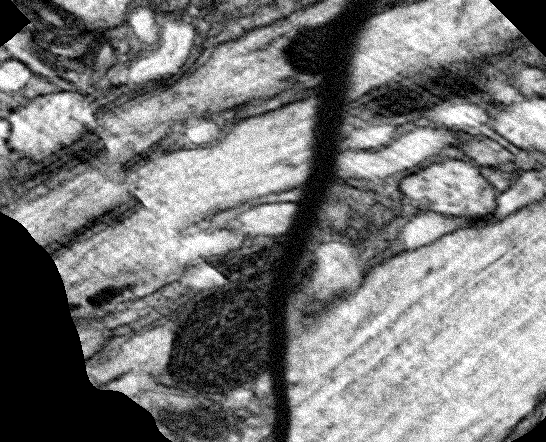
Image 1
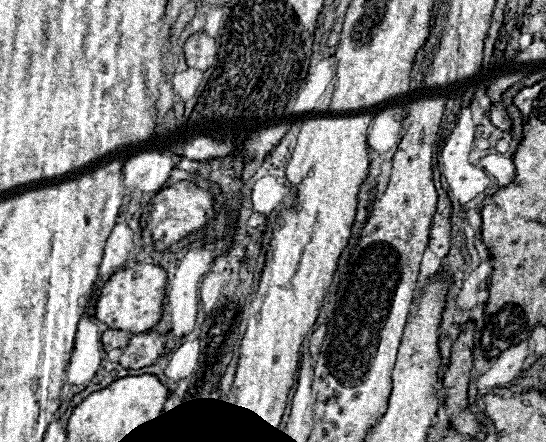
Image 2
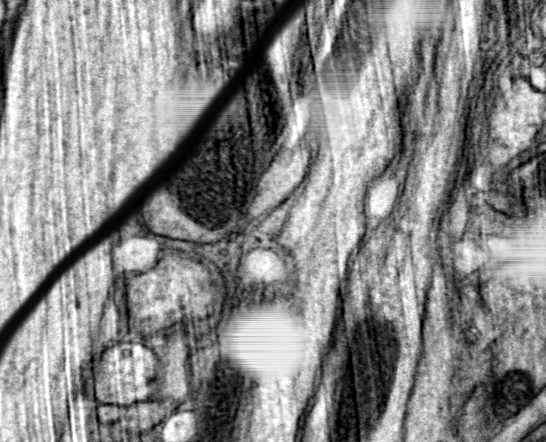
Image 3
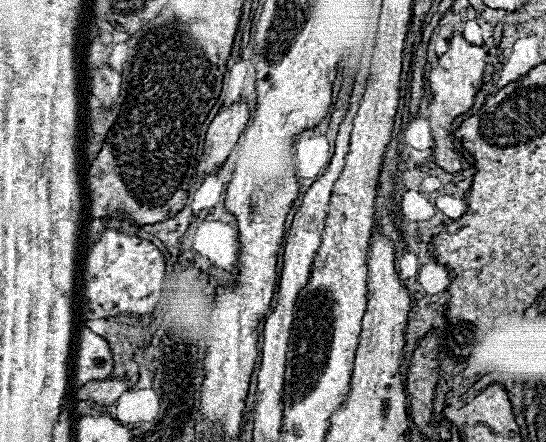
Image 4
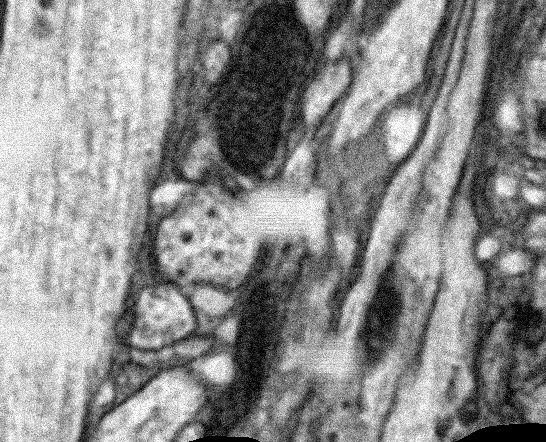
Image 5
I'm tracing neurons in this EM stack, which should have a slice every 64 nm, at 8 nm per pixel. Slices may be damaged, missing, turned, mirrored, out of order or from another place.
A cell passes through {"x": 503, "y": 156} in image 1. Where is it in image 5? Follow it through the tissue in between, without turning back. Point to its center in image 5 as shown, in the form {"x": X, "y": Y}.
{"x": 193, "y": 347}

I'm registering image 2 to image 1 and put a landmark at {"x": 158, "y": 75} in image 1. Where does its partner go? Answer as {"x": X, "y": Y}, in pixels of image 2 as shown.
{"x": 446, "y": 143}

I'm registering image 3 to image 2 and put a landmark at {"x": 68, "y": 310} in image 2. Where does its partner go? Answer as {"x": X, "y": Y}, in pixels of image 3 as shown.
{"x": 56, "y": 387}

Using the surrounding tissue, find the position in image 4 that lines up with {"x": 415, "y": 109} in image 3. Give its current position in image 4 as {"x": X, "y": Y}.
{"x": 347, "y": 71}

